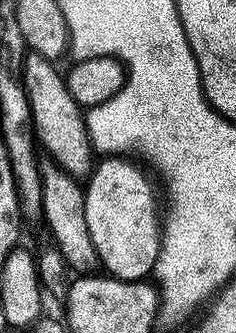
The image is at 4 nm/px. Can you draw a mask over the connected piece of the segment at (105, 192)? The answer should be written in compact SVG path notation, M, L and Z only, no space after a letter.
M100 161L87 180L88 192L82 195L86 205L86 225L90 225L90 238L94 241L101 268L105 272L108 270L114 278L121 279L124 283L140 283L147 275L149 278L155 272L160 256L160 246L164 240L162 199L161 196L160 199L156 196L156 187L151 178L153 179L153 176L139 162Z

